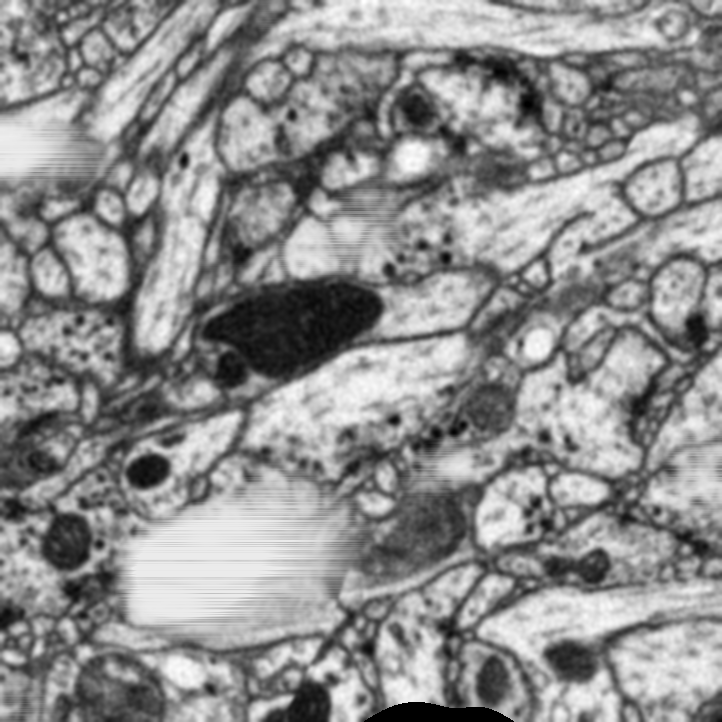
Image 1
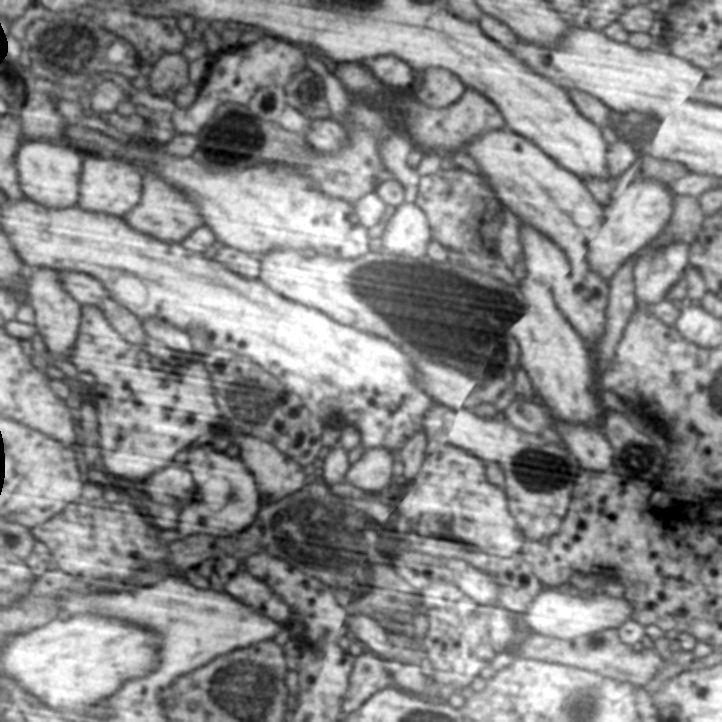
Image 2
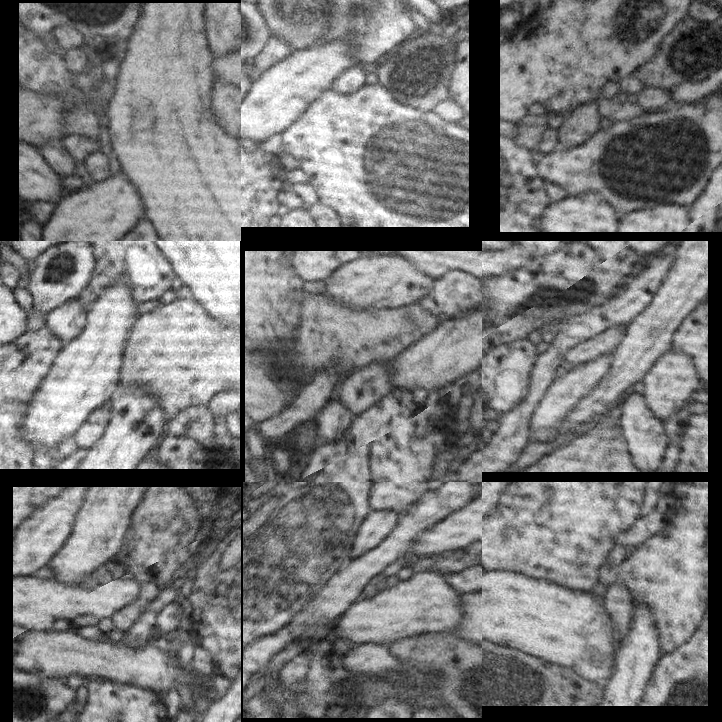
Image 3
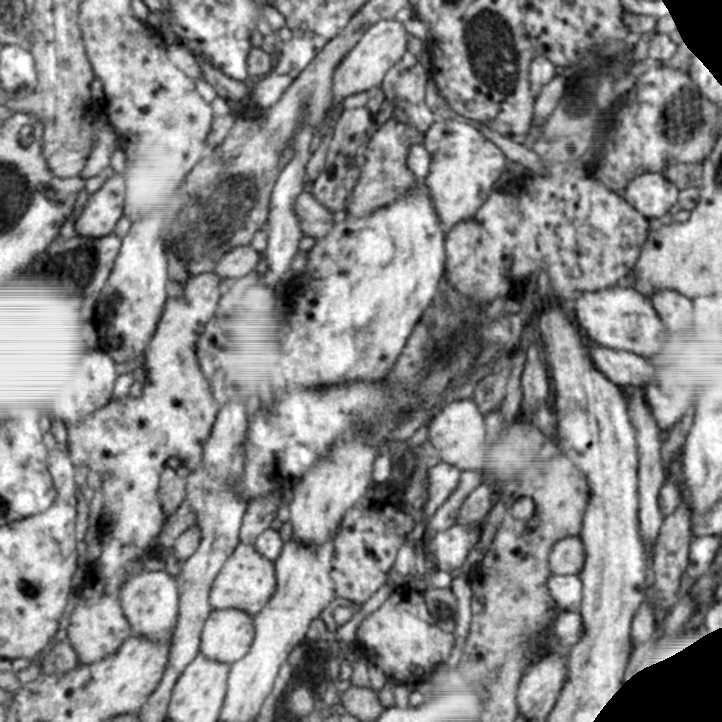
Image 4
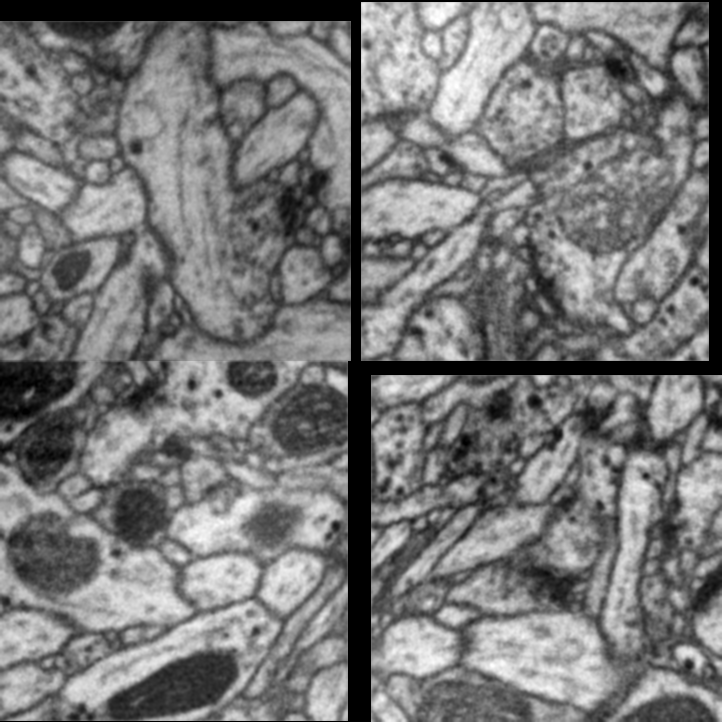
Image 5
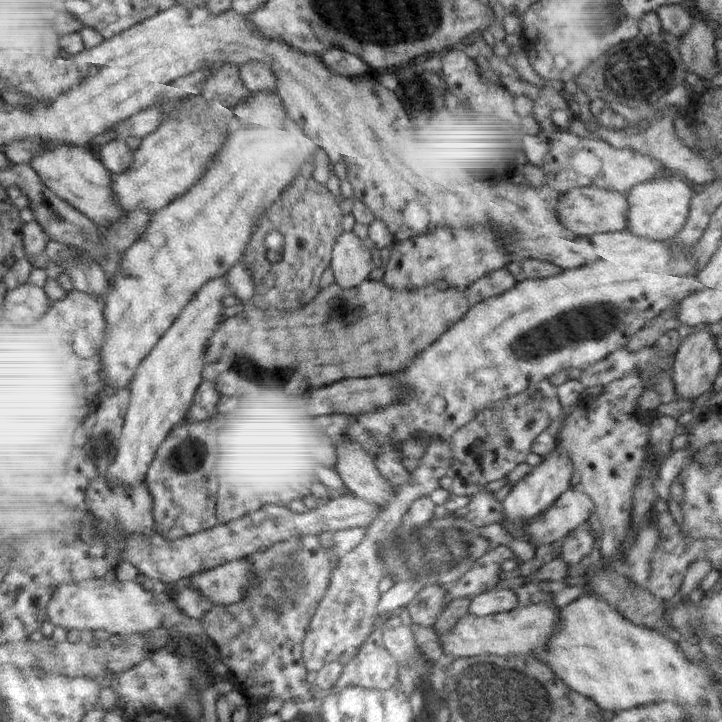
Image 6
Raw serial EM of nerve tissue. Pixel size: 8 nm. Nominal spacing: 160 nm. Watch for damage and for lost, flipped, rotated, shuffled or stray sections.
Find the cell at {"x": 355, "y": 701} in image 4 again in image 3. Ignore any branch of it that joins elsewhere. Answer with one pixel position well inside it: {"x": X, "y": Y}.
{"x": 582, "y": 123}

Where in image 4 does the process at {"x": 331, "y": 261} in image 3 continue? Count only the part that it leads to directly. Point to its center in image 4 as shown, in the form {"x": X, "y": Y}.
{"x": 457, "y": 430}

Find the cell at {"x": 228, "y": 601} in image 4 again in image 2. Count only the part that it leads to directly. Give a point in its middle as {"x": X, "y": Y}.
{"x": 163, "y": 212}

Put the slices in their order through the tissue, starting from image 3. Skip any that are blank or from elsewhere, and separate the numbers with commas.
3, 5, 6, 2, 1, 4

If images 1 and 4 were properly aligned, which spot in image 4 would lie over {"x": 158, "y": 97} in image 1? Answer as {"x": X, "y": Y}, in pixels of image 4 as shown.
{"x": 673, "y": 480}

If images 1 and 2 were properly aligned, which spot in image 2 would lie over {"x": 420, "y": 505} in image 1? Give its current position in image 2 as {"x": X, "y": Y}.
{"x": 323, "y": 509}

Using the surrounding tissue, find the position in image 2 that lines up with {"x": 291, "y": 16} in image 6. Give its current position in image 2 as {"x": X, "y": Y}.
{"x": 416, "y": 31}

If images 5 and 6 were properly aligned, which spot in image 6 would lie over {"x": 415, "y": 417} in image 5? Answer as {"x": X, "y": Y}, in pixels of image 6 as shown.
{"x": 417, "y": 425}

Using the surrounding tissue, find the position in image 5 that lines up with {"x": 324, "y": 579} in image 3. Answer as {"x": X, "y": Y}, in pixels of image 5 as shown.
{"x": 663, "y": 223}

